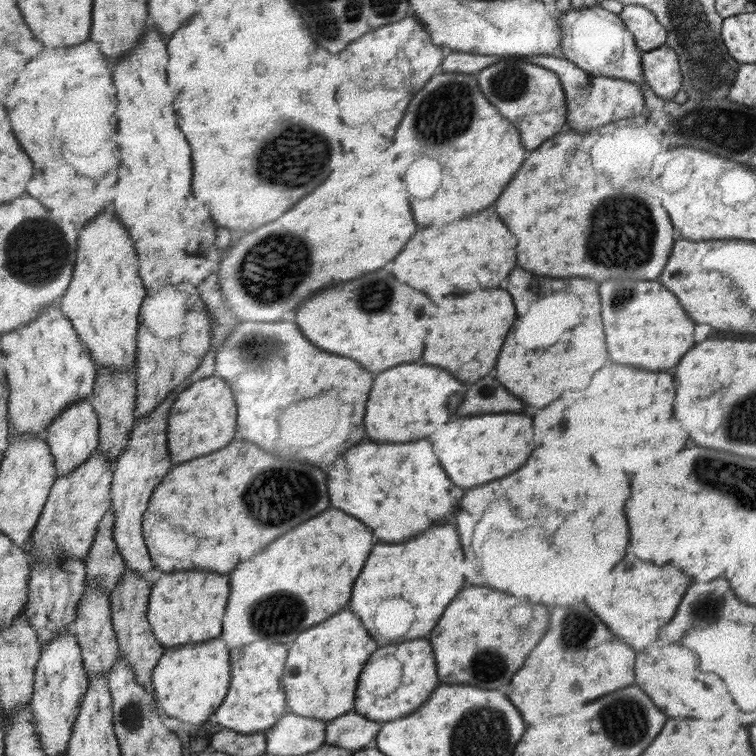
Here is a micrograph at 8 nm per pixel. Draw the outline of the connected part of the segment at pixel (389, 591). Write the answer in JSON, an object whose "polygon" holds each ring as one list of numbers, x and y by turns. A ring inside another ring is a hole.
{"polygon":[[455,524,435,526,425,534,421,534,419,538,409,540,405,544,377,544,367,560,367,568,363,568,363,574,355,584,351,610,363,616,363,622,367,624,367,628,371,628,371,636,375,636,375,640,379,640,381,646,423,638,437,626,437,622,445,614,445,608,457,598,457,594,465,586,465,574,461,572,463,564,465,564,465,552],[395,596,403,596,415,606,417,620,405,638,387,640,381,638,375,626,375,614,383,600]]}

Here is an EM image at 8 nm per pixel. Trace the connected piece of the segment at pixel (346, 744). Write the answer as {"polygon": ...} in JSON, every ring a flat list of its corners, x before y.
{"polygon":[[347,714,327,722,326,744,355,752,368,747,379,732,379,722,367,720,361,714]]}

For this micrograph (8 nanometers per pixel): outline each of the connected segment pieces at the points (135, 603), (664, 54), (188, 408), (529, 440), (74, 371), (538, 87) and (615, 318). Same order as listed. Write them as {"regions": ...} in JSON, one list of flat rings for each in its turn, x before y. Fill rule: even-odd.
{"regions":[[[128,569,111,593,111,605,114,608,113,624,117,631,120,657,127,659,129,667,133,667,137,673,137,681,155,695,154,668,167,647,155,636,149,616,147,616,150,609,151,590,153,590,153,582,149,580,149,575,141,575,137,571]],[[663,44,647,52,641,51,640,58,645,84,655,96,673,100,682,79,674,49]],[[218,374,193,382,177,396,167,428,167,437,171,438,171,456,175,464,210,455,231,444,238,426,238,404,235,400,230,384]],[[429,414,427,418,431,422,427,436,431,436,426,439,435,444,443,468,461,488,473,488,519,470,535,450,533,420,525,414,485,414,473,418,452,418,449,414,435,418]],[[59,302,47,305,31,323,3,336,3,344,3,350,7,352,7,376,11,380,11,420,17,428,15,431,40,436,41,431,49,427,69,405,93,394,99,378,98,366,93,364,91,349,83,345,77,329]],[[533,60,499,62,479,74,479,84,483,84,483,92,487,92,487,98,503,112,503,116,517,125,523,146,529,152,566,130,567,97,562,80,555,71,539,66]],[[605,280,601,284,603,324,611,362,629,364,635,368,667,370,695,344,693,320,685,316,677,298,659,282,649,280],[625,306,625,316,623,316]]]}

